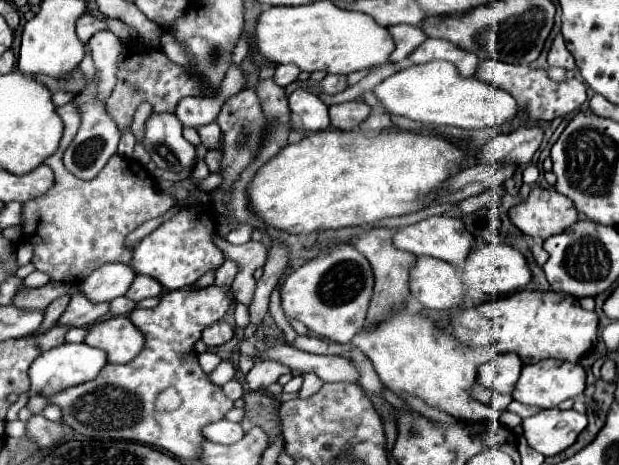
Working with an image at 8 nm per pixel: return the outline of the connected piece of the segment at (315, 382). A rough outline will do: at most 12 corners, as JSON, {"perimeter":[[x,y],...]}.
{"perimeter":[[304,374],[300,398],[310,398],[324,384],[316,374]]}

